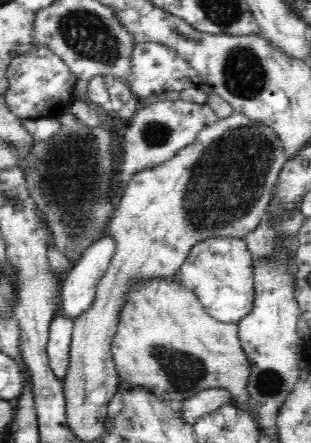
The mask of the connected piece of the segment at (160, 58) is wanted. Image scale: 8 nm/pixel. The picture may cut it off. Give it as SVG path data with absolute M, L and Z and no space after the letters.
M144 42L135 44L132 56L132 75L125 84L131 90L134 97L139 100L146 97L156 97L165 92L181 92L188 88L199 87L202 78L182 56L179 56L172 48L164 44Z

